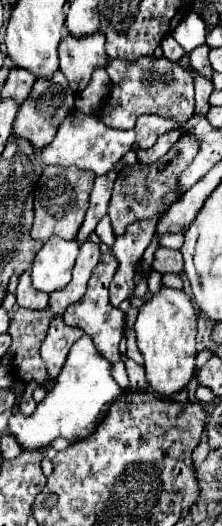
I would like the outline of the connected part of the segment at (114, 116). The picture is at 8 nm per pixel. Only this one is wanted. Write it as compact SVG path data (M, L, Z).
M143 56L137 62L109 60L105 70L113 82L113 88L107 104L101 108L99 118L109 128L133 128L137 116L141 114L159 114L163 118L177 120L179 124L185 124L195 114L193 78L185 68L181 68L179 62L171 64L167 58Z

